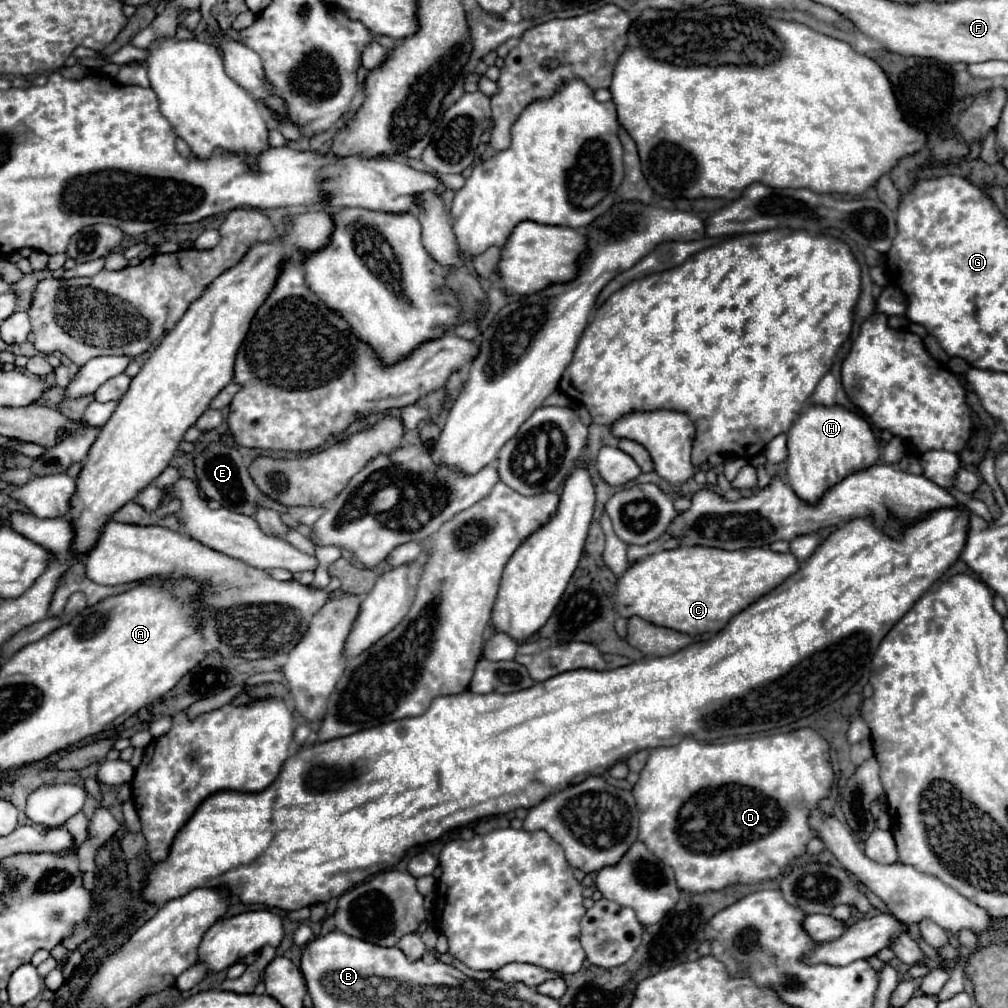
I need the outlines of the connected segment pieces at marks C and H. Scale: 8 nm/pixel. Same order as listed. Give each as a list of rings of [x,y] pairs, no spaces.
[[[680,546],[674,550],[662,550],[638,560],[618,580],[616,596],[614,596],[616,612],[624,618],[630,618],[636,614],[656,626],[666,626],[690,636],[718,632],[728,624],[732,616],[736,616],[752,602],[756,602],[760,596],[780,586],[788,576],[796,574],[798,568],[800,568],[800,562],[790,552],[780,554],[768,548],[744,548],[744,550],[728,552],[728,550],[706,548],[706,546]]]
[[[838,404],[810,406],[794,420],[786,436],[786,476],[790,486],[800,498],[804,498],[804,502],[816,502],[816,498],[820,498],[820,494],[824,494],[832,482],[840,482],[848,470],[856,470],[856,466],[868,466],[868,462],[878,462],[880,458],[870,424],[860,414]]]

